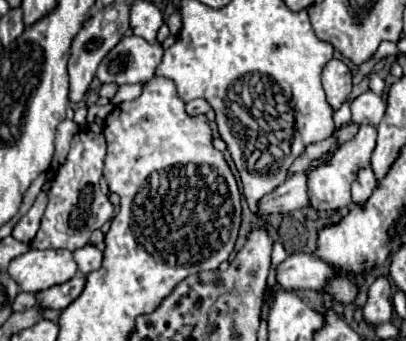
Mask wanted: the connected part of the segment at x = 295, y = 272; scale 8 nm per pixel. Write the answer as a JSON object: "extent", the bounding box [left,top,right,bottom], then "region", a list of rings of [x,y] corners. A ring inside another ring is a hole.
{"extent":[276,252,334,290],"region":[[[312,252],[290,254],[276,268],[276,282],[284,290],[318,290],[326,284],[326,280],[334,274],[334,270],[316,258]]]}

